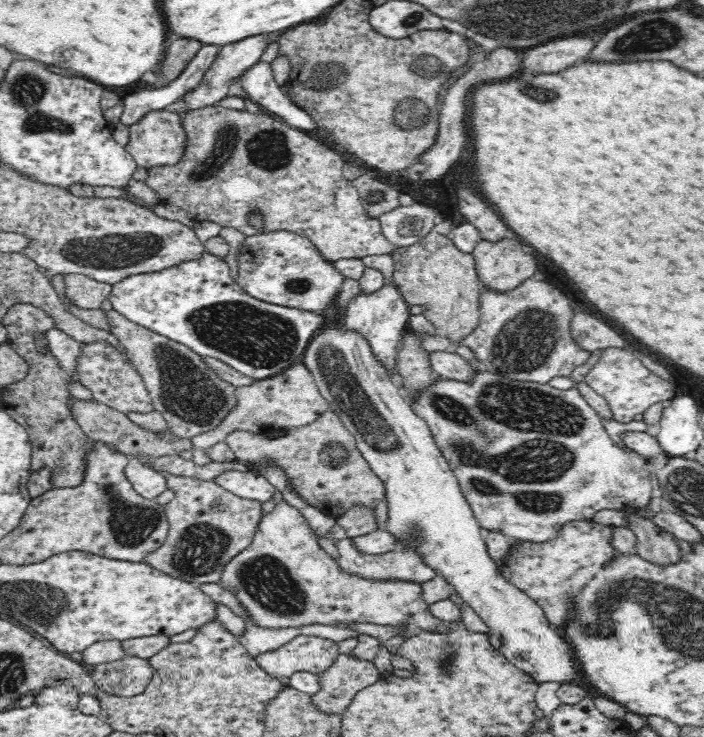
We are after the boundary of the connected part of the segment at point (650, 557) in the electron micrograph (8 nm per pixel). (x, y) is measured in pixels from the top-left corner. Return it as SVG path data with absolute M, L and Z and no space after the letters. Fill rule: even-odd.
M634 510L626 511L625 521L625 526L636 537L636 553L641 558L662 565L678 562L682 553L672 533L654 524L647 516L638 515Z

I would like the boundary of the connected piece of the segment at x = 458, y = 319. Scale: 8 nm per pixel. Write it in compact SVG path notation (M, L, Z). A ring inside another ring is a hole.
M432 230L413 245L397 247L391 256L395 267L392 284L397 287L407 304L423 308L421 314L434 327L438 336L447 338L454 346L462 344L462 340L470 336L480 322L479 302L483 286L479 281L472 253L464 254L447 236Z

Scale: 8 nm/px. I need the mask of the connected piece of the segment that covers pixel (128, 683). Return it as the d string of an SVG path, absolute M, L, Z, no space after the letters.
M124 655L118 660L93 665L89 675L102 693L130 698L146 691L154 673L147 658Z

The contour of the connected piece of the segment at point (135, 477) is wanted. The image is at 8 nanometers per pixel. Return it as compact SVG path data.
M130 458L125 466L124 475L133 485L136 493L147 498L149 501L165 492L166 481L158 472L141 464L135 458Z

